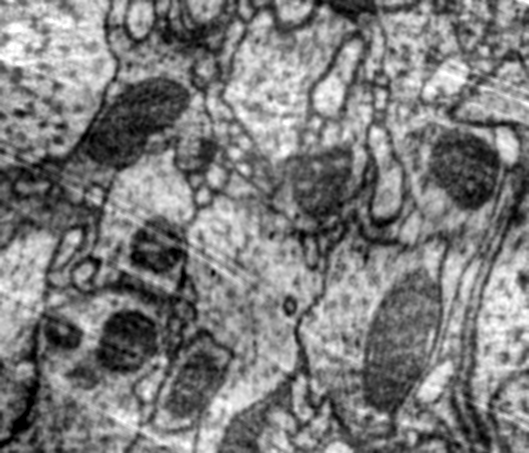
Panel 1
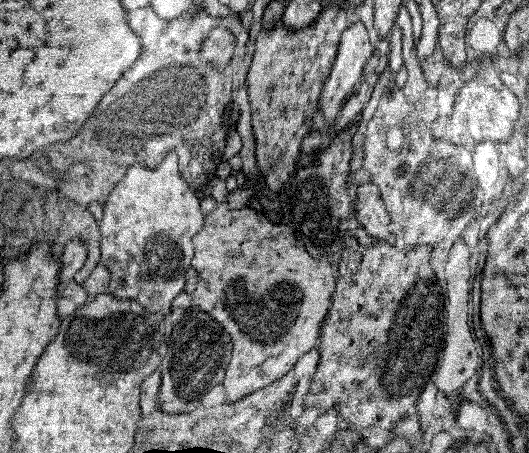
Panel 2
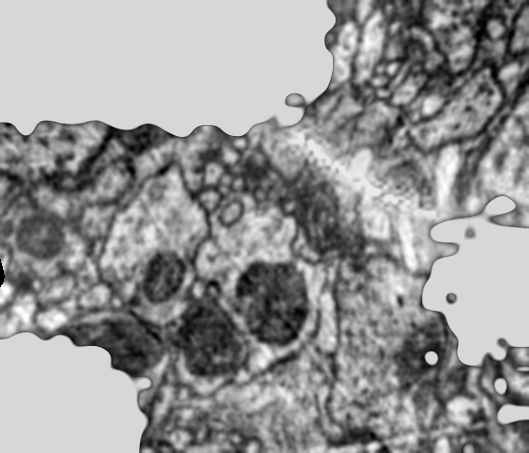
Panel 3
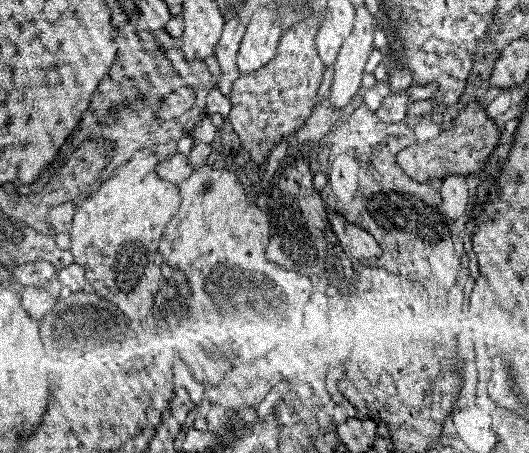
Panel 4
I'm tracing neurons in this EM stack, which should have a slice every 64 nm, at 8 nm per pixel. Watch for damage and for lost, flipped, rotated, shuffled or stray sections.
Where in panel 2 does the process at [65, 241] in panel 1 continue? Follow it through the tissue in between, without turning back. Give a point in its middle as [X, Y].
[74, 256]

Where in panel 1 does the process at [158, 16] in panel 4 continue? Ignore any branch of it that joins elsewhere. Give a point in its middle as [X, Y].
[140, 21]

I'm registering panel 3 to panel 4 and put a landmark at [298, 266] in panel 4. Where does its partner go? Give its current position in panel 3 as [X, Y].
[318, 255]

